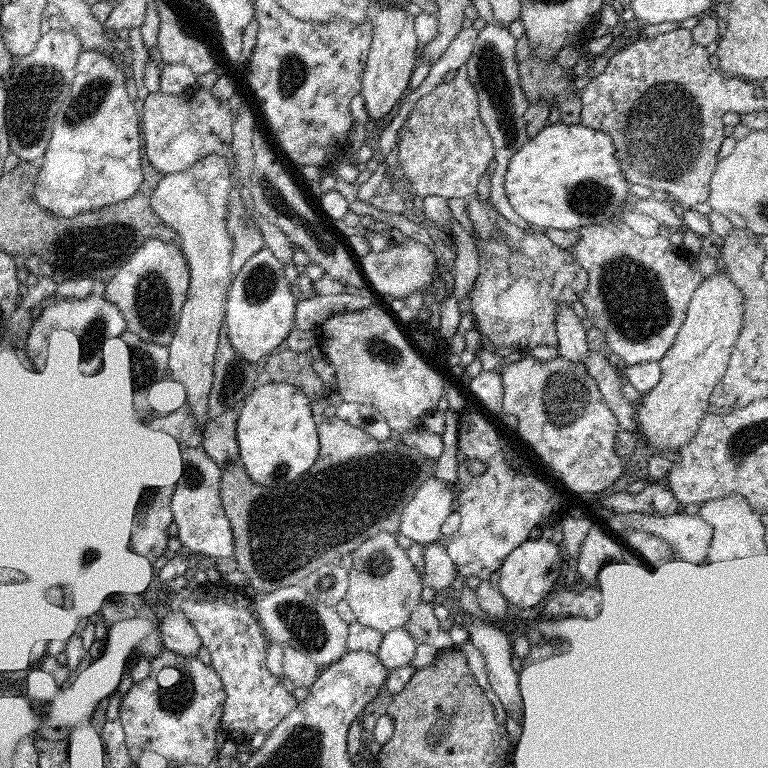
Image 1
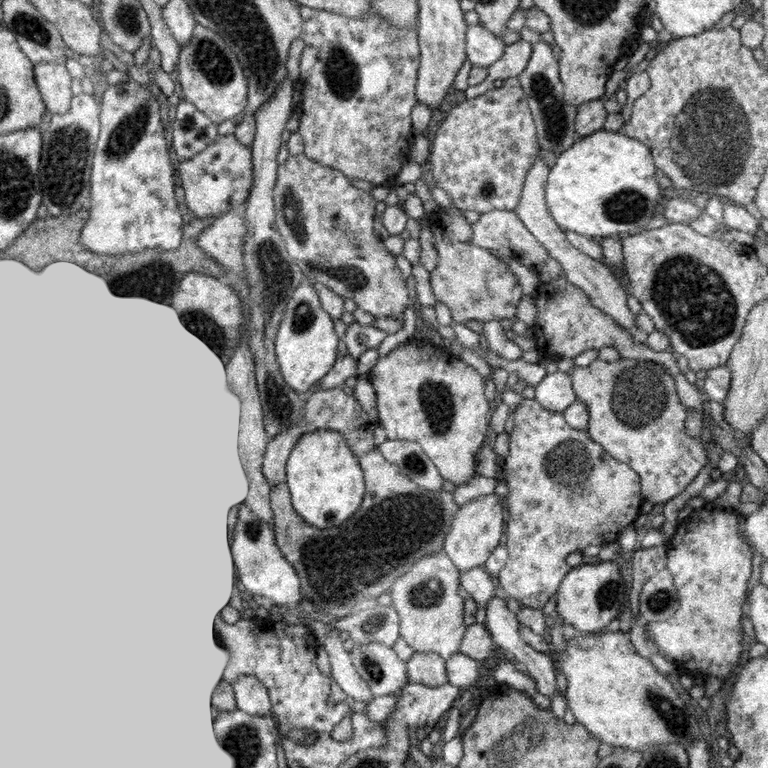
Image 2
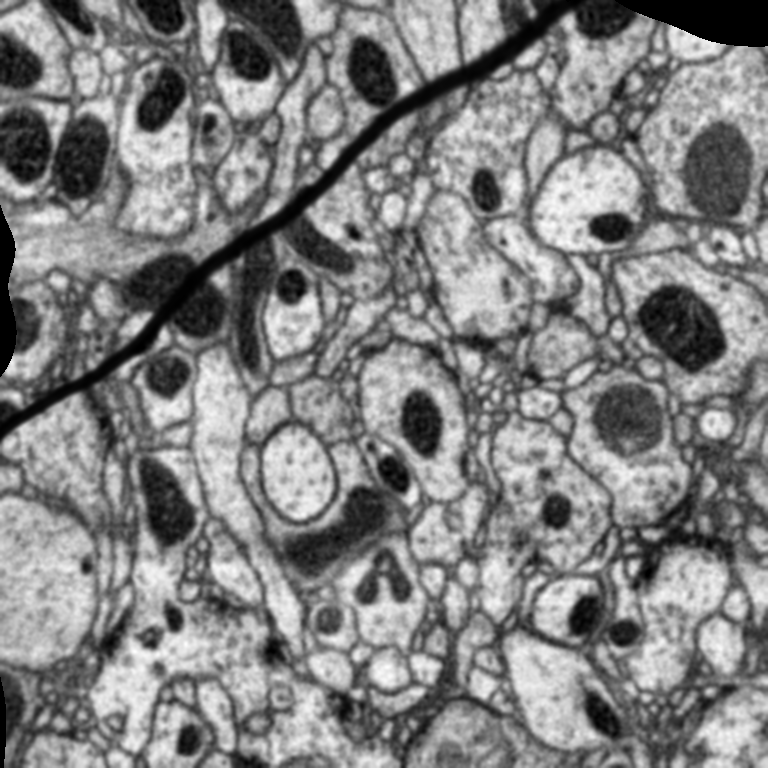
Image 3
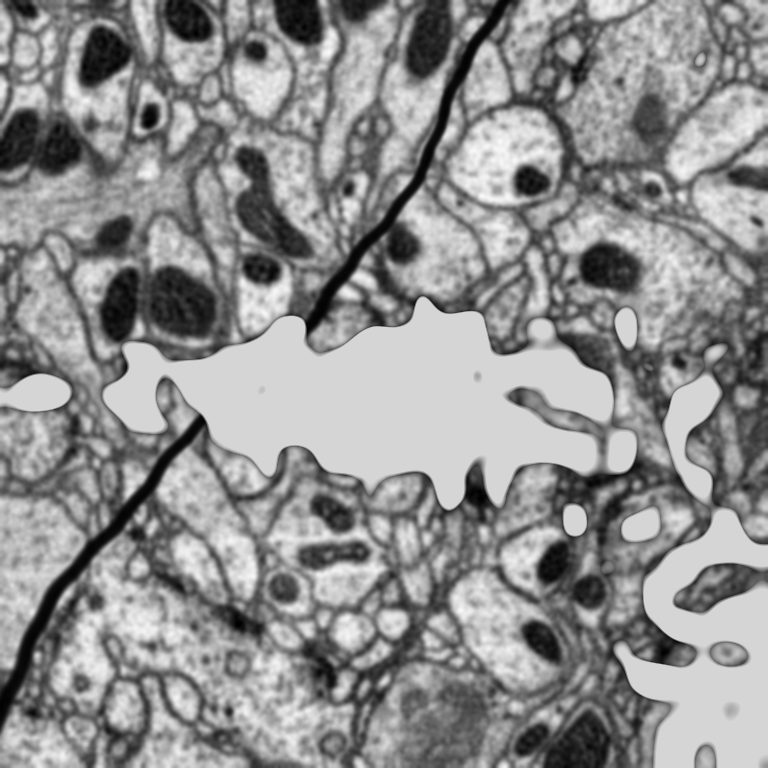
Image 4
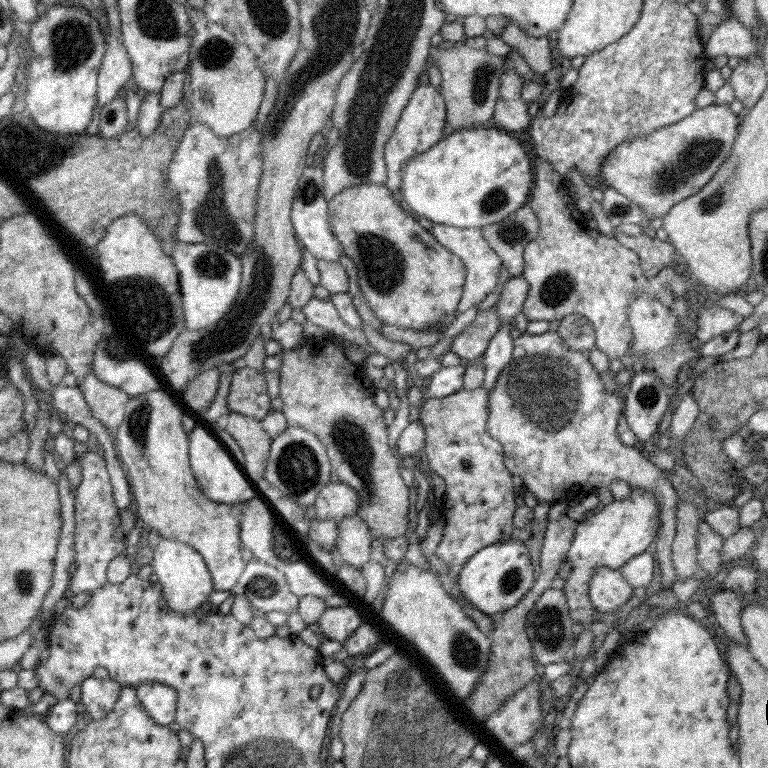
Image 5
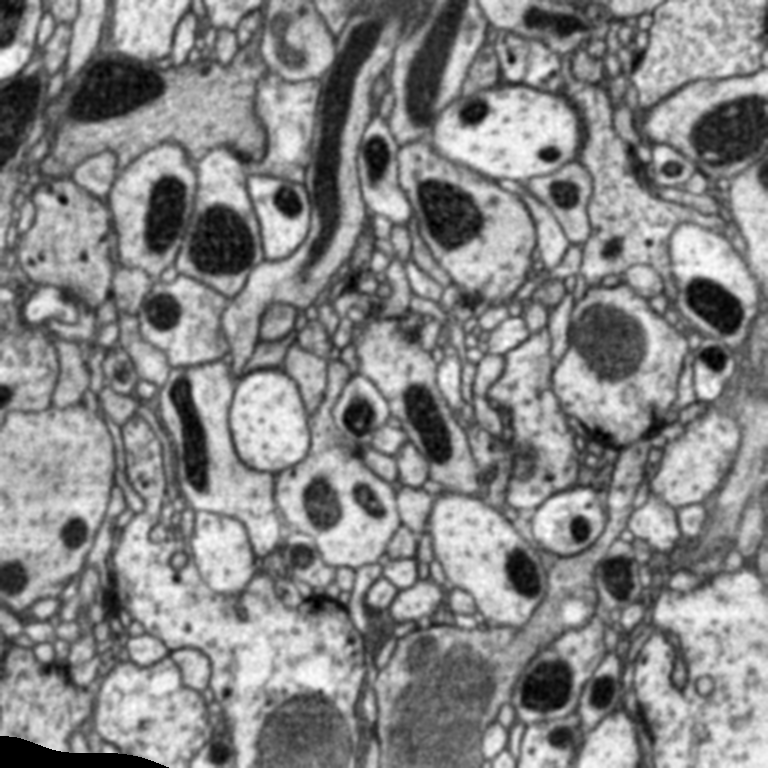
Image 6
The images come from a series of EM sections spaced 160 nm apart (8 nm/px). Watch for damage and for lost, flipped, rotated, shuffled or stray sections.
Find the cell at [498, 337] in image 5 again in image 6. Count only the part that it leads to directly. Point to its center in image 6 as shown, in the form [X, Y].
[559, 325]

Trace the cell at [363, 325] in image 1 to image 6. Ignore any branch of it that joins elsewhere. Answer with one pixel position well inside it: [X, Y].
[392, 358]

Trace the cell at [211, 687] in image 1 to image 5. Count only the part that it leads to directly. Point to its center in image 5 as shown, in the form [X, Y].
[99, 696]

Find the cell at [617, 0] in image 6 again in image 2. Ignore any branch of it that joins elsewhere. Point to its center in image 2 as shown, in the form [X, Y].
[690, 1]

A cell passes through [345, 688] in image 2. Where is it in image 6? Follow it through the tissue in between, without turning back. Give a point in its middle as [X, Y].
[196, 403]

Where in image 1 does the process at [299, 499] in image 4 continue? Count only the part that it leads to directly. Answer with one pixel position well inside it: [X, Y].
[384, 589]

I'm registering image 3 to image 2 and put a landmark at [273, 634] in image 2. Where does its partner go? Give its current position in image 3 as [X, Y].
[235, 619]

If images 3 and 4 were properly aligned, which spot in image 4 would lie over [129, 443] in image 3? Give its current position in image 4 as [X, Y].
[104, 440]

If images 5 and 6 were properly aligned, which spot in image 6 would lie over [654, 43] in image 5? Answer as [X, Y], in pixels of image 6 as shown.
[722, 4]

